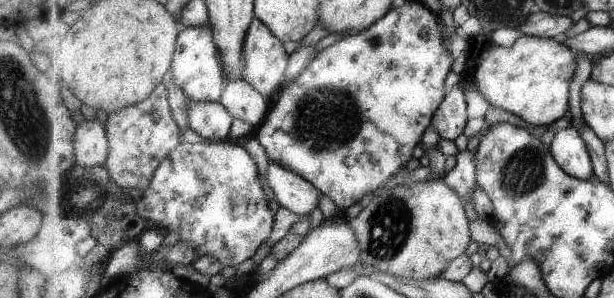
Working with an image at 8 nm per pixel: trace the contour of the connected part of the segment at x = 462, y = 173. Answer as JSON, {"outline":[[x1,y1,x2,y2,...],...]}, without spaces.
{"outline":[[465,149,458,154,456,166,444,177,447,183,460,194,463,202,469,198,471,201,471,192,475,185,479,185,478,178,474,175,477,166,477,152,473,154]]}

